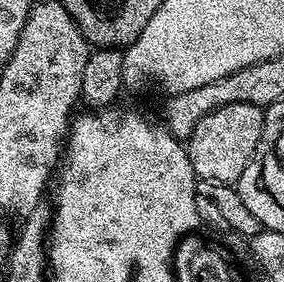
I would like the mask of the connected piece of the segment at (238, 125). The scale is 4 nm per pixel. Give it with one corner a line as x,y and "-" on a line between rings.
234,104
221,106
201,122
193,130
193,134
185,142
189,162
193,166
199,180
212,180
218,184
234,185
241,178
245,166
253,158
257,150
257,142
261,142
264,109
252,104

